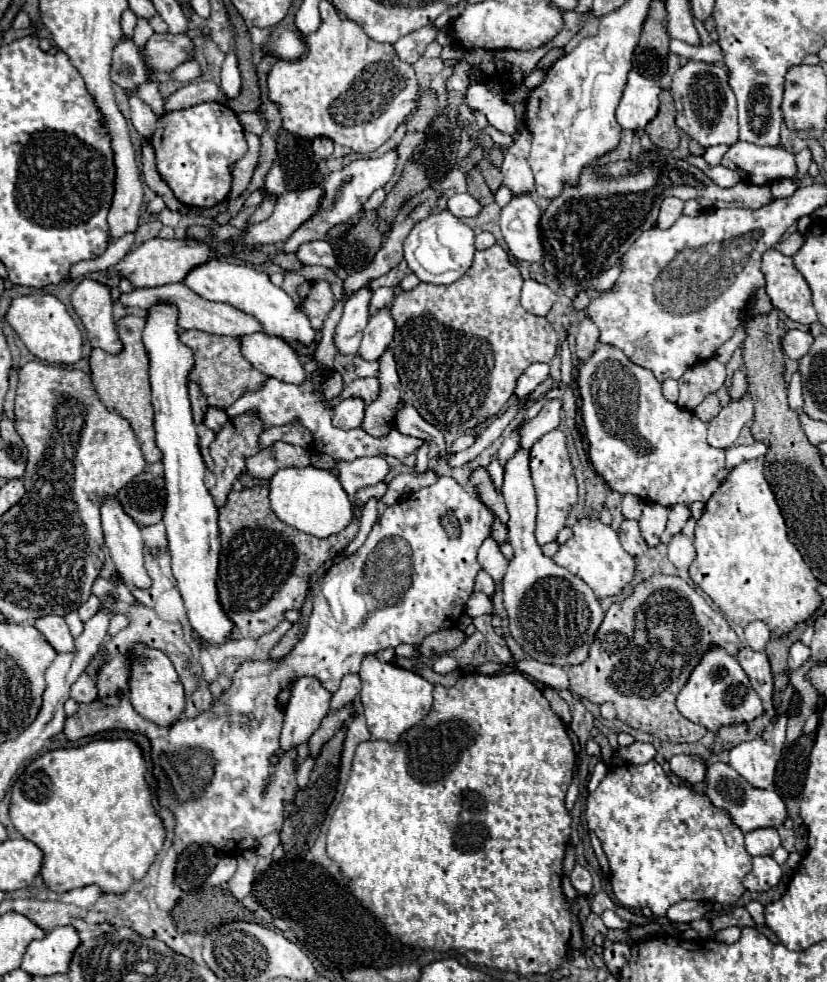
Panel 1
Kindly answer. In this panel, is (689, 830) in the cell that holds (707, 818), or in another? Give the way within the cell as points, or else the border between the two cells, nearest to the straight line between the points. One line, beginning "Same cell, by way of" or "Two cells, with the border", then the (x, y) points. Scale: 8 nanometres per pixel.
Same cell, by way of (699, 825)

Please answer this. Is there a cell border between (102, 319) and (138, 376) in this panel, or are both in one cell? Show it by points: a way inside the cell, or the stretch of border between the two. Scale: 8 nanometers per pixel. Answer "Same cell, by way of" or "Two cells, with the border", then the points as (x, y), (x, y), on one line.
Two cells, with the border (93, 349), (104, 350), (104, 352), (113, 355), (119, 354), (122, 351), (123, 344), (120, 340), (120, 335), (118, 334), (117, 322)

